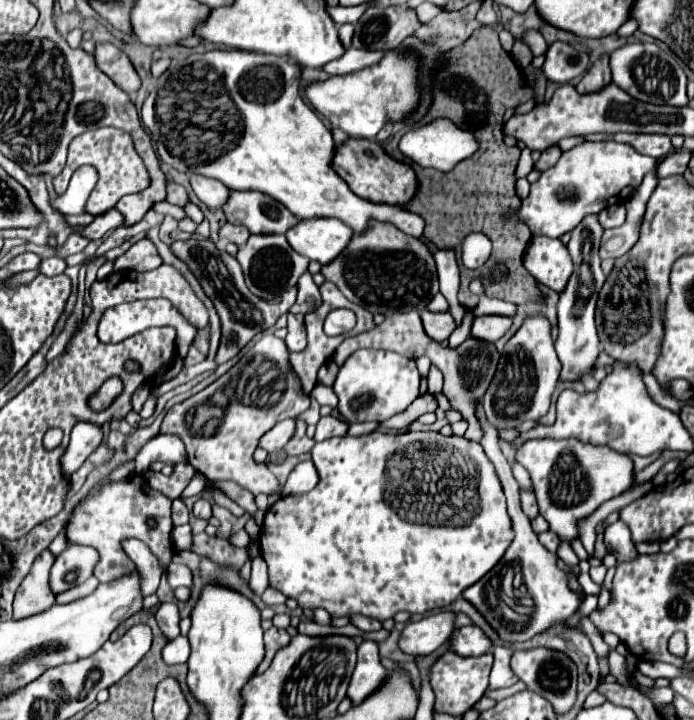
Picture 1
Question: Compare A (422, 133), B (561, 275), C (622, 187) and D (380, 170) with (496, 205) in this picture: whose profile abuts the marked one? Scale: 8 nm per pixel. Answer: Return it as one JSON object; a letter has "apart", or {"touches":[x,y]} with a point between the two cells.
{"A":{"touches":[461,160]},"B":{"touches":[523,262]},"C":{"touches":[521,220]},"D":{"touches":[414,189]}}

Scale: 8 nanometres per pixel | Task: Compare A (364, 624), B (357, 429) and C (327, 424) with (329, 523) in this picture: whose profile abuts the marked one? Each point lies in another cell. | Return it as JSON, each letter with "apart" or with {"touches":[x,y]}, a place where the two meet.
{"A":{"touches":[365,616]},"B":{"touches":[361,435]},"C":{"touches":[330,437]}}

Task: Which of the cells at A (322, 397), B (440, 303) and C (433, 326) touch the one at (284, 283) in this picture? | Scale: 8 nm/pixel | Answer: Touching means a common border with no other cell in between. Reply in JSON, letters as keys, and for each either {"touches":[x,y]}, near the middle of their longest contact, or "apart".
{"A":"apart","B":"apart","C":"apart"}

